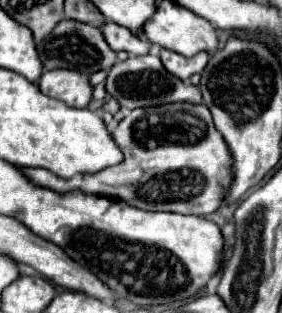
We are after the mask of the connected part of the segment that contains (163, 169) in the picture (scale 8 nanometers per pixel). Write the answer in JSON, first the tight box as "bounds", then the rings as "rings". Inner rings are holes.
{"bounds":[22,104,232,216],"rings":[[[162,104],[132,110],[114,128],[112,138],[124,152],[124,162],[106,168],[104,172],[86,176],[78,174],[74,178],[58,178],[42,168],[24,168],[22,172],[38,186],[58,192],[80,188],[84,192],[124,200],[140,210],[178,212],[176,204],[182,198],[188,198],[188,202],[194,200],[194,206],[186,214],[206,216],[226,204],[226,188],[232,182],[232,156],[226,140],[214,128],[212,114],[204,104]],[[180,170],[190,170],[192,174],[176,174]]]}

